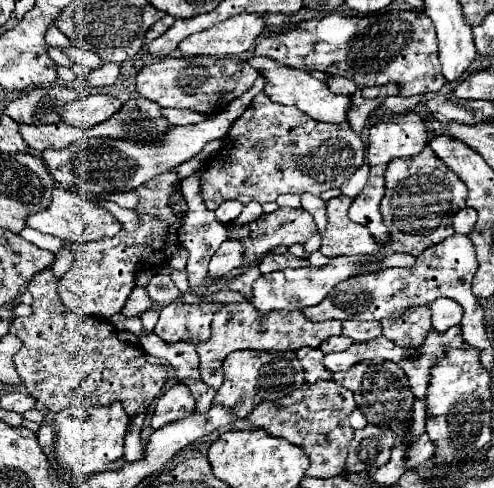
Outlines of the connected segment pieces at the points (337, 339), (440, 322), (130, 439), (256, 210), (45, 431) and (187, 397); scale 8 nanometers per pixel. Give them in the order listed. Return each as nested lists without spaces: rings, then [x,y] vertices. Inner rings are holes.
[[[333,336],[333,338],[325,340],[325,344],[321,344],[319,350],[321,350],[323,354],[329,354],[329,352],[341,352],[341,350],[347,350],[351,344],[353,344],[353,340],[349,340],[347,336]]]
[[[447,298],[435,300],[431,304],[431,330],[435,332],[445,332],[453,326],[459,326],[463,316],[463,308]]]
[[[141,410],[133,420],[131,420],[131,428],[125,436],[125,454],[123,454],[123,460],[125,462],[137,462],[141,460],[143,456],[143,444],[141,444],[141,438],[139,438],[139,432],[141,432],[141,426],[145,422],[145,410]]]
[[[249,202],[249,204],[245,204],[245,208],[243,208],[243,212],[237,216],[237,220],[231,222],[231,224],[237,224],[237,226],[241,226],[241,224],[249,224],[249,222],[257,220],[261,214],[263,214],[263,212],[261,212],[261,204],[257,204],[257,202]]]
[[[41,424],[39,432],[37,432],[37,438],[39,438],[39,444],[41,444],[43,452],[51,458],[53,456],[53,426]]]
[[[175,384],[157,400],[151,416],[151,428],[157,430],[169,422],[177,422],[189,416],[193,410],[195,410],[195,400],[189,388],[185,384]]]

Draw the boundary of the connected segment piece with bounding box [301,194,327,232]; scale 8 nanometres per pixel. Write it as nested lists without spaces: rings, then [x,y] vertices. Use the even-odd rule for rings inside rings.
[[[301,194],[301,204],[303,204],[303,210],[307,210],[315,222],[317,222],[317,230],[323,232],[325,226],[327,226],[327,214],[325,214],[325,202],[319,198],[319,196],[313,196],[313,194]]]

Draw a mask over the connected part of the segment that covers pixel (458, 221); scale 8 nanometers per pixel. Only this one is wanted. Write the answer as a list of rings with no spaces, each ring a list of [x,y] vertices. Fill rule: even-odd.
[[[463,208],[453,218],[453,230],[457,234],[469,234],[477,222],[477,212],[473,208]]]

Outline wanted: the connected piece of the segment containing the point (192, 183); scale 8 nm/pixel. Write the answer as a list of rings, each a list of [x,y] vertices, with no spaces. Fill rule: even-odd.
[[[199,170],[197,174],[181,180],[181,192],[189,204],[189,212],[183,216],[181,220],[181,228],[177,232],[179,236],[179,242],[183,248],[189,250],[189,262],[187,262],[187,274],[189,274],[189,286],[191,286],[191,292],[197,292],[201,290],[205,278],[207,278],[207,266],[209,266],[209,260],[211,256],[217,252],[217,248],[221,246],[223,240],[227,240],[227,228],[217,222],[215,214],[209,212],[201,200],[201,182],[199,182],[199,176],[201,172],[205,170]]]

